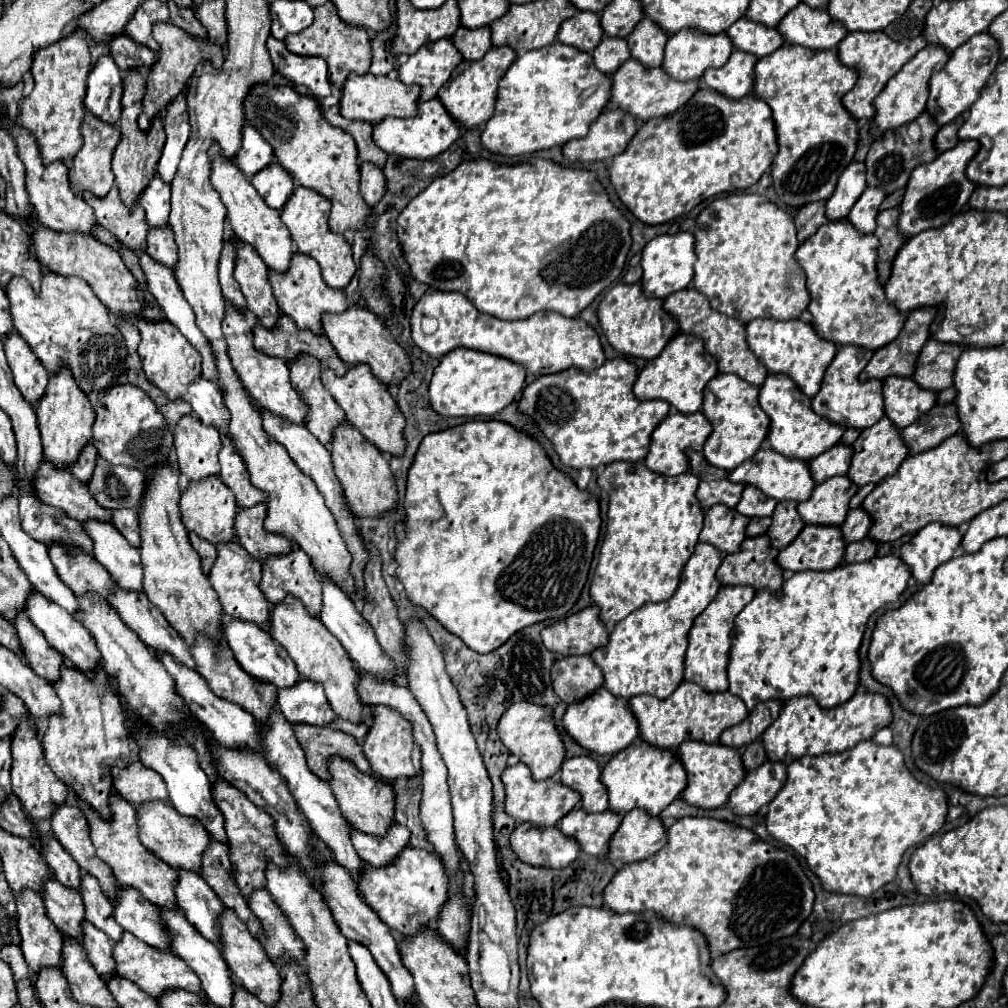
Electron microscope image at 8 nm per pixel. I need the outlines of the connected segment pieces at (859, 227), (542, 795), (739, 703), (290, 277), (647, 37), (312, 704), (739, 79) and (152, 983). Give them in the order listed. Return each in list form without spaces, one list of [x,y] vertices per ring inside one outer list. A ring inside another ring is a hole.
[[[867,188],[861,198],[851,208],[847,220],[853,224],[853,228],[861,234],[873,234],[875,232],[875,218],[879,212],[879,204],[883,202],[885,192],[881,188]]]
[[[521,762],[507,766],[501,774],[501,782],[505,788],[505,814],[517,822],[531,822],[537,828],[555,826],[555,822],[559,822],[569,810],[579,804],[579,794],[567,786],[561,786],[561,782],[557,780],[549,778],[543,782],[533,782],[529,768]]]
[[[683,682],[669,698],[659,700],[653,696],[635,696],[629,700],[629,710],[633,712],[639,724],[639,738],[651,746],[675,750],[679,744],[687,740],[699,742],[717,742],[721,732],[737,726],[749,714],[743,700],[729,692],[701,692],[697,684]]]
[[[293,252],[289,270],[285,272],[269,270],[269,282],[281,312],[293,318],[299,328],[309,328],[311,332],[323,334],[323,326],[321,326],[323,312],[343,312],[349,306],[341,290],[333,290],[325,284],[325,280],[321,280],[321,268],[317,260],[309,260],[309,256],[301,256],[301,252]]]
[[[647,18],[641,20],[635,26],[635,30],[627,36],[631,58],[639,60],[647,68],[661,66],[663,48],[665,48],[667,38],[669,38],[667,32],[661,32],[661,28],[657,28],[657,24],[653,24]]]
[[[305,678],[297,680],[293,688],[277,688],[277,706],[291,724],[305,722],[317,726],[331,726],[335,730],[351,734],[357,740],[361,740],[369,730],[365,722],[355,724],[349,720],[341,720],[341,716],[337,716],[333,708],[329,708],[323,686]]]
[[[733,50],[727,64],[721,68],[705,70],[703,80],[711,90],[727,96],[729,100],[739,100],[751,94],[753,90],[755,62],[757,62],[755,56],[741,50]]]
[[[123,932],[121,940],[115,944],[113,960],[115,960],[117,974],[125,976],[127,980],[133,980],[149,996],[159,996],[167,988],[183,988],[183,990],[189,990],[189,992],[201,990],[201,982],[199,982],[197,974],[179,956],[175,956],[169,950],[153,948],[153,946],[137,940],[131,932]]]

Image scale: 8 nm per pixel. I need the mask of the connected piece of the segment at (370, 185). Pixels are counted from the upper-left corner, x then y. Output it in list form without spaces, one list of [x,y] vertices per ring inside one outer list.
[[[361,162],[359,166],[359,192],[369,206],[375,206],[385,192],[385,176],[381,168],[375,168],[369,162]]]

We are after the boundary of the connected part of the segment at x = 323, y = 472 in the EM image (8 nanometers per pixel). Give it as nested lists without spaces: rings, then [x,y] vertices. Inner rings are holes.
[[[261,408],[261,412],[263,412],[263,428],[265,428],[265,432],[269,432],[269,436],[273,436],[279,444],[285,446],[285,450],[289,452],[289,456],[293,458],[293,462],[295,462],[305,474],[309,474],[309,476],[315,480],[319,492],[323,494],[325,504],[327,504],[327,508],[331,510],[331,514],[333,514],[333,518],[335,518],[335,522],[337,522],[337,528],[339,528],[339,532],[341,532],[341,538],[345,540],[345,544],[347,544],[347,548],[349,548],[349,554],[353,556],[349,574],[351,574],[351,578],[353,578],[353,582],[355,582],[355,600],[359,600],[359,602],[365,604],[365,590],[361,588],[361,568],[365,568],[365,548],[361,548],[361,536],[357,536],[355,516],[353,516],[353,512],[349,510],[349,506],[347,506],[347,502],[345,502],[345,498],[343,498],[343,488],[341,488],[337,476],[333,474],[333,466],[331,466],[331,460],[329,460],[329,450],[327,450],[323,444],[319,444],[319,440],[313,438],[311,432],[309,432],[305,426],[297,426],[297,424],[283,422],[281,418],[273,416],[271,412],[267,412],[267,410],[263,410],[263,408]]]

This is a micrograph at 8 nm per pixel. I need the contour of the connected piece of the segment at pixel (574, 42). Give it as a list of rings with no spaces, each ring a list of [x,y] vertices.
[[[577,12],[569,20],[565,20],[557,32],[557,40],[561,44],[569,44],[585,52],[593,52],[601,38],[603,30],[599,24],[599,16],[593,12]]]

